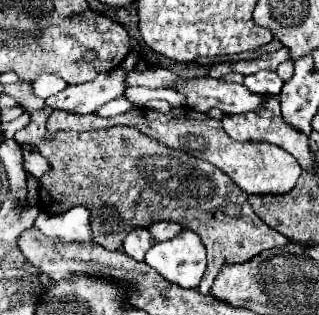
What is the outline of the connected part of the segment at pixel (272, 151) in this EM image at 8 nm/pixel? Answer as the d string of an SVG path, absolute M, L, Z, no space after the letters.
M182 106L182 108L172 108L168 114L150 110L150 108L132 108L124 114L112 116L112 118L100 118L96 114L64 114L60 110L54 110L52 116L48 118L48 130L64 130L86 132L90 130L108 129L110 126L132 126L138 128L140 132L148 134L150 138L156 138L158 142L172 146L176 150L188 152L196 158L202 158L216 168L220 168L234 184L238 184L246 194L284 194L292 190L296 180L302 174L300 164L292 154L282 150L280 146L264 144L264 142L236 142L232 140L220 120L214 120L206 114L196 112L194 108Z

